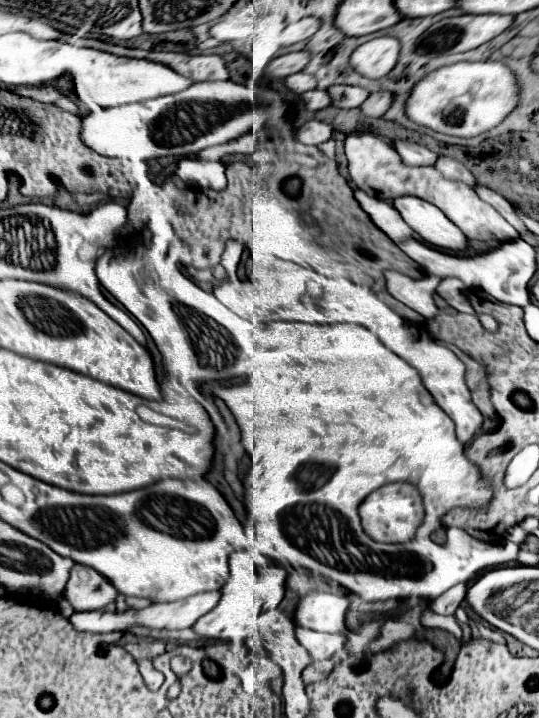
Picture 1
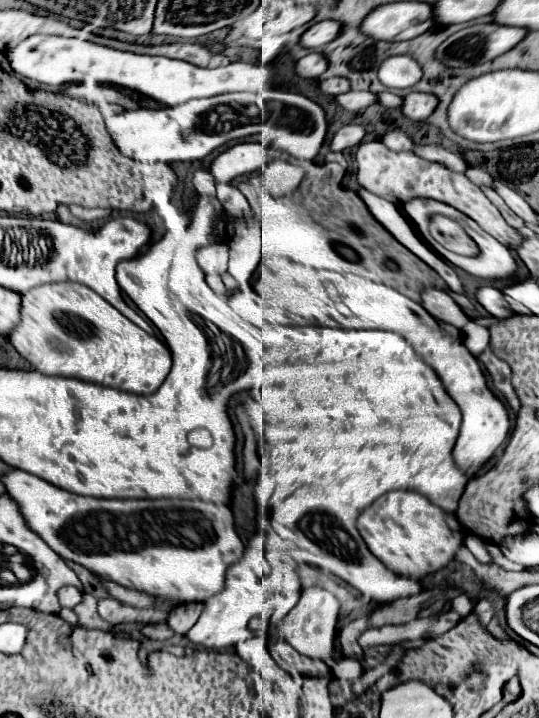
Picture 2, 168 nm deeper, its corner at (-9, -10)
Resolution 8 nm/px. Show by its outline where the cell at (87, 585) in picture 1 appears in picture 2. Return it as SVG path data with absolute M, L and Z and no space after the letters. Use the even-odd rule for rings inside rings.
M64 586L60 592L58 592L58 598L60 598L60 604L64 608L74 608L78 604L82 604L84 600L84 592L76 586Z

